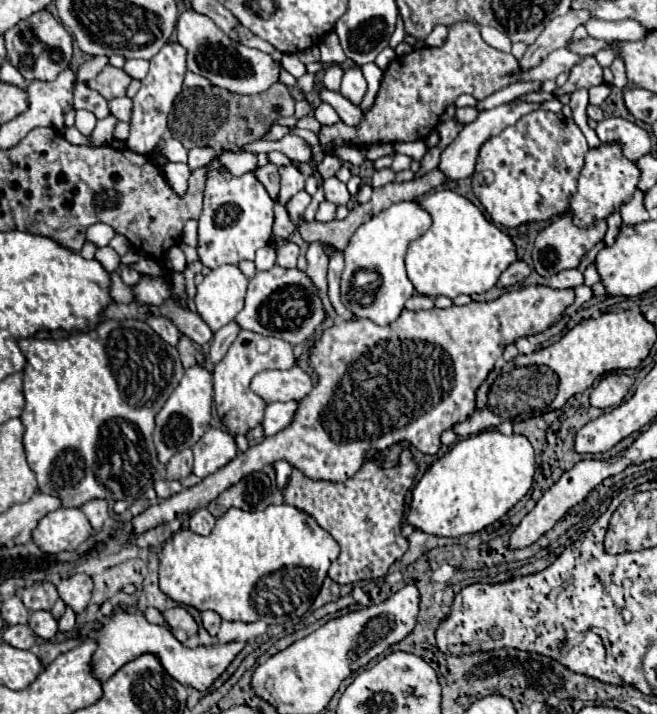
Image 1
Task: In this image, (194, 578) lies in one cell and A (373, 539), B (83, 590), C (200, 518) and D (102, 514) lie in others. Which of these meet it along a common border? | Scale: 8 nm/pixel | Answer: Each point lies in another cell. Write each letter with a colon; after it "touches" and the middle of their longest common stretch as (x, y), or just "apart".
A: touches (320, 527)
B: apart
C: touches (199, 533)
D: apart

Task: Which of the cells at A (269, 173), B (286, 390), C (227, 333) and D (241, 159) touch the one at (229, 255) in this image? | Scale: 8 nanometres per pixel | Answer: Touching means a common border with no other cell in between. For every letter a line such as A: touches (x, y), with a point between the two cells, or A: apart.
A: touches (262, 185)
B: apart
C: apart
D: touches (229, 170)

